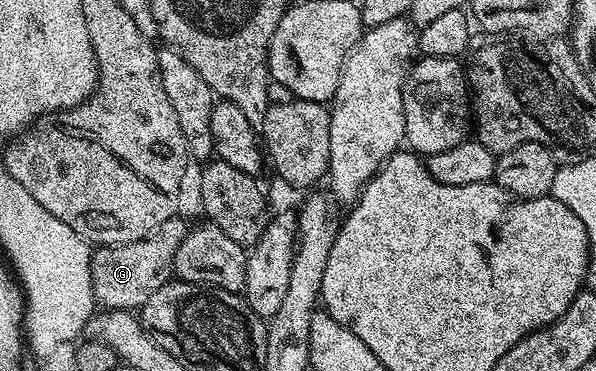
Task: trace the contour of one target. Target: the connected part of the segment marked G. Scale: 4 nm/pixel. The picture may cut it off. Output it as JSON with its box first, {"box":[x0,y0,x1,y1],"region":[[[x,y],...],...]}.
{"box":[92,218,190,310],"region":[[[180,218],[162,222],[158,232],[129,244],[100,246],[92,253],[92,289],[97,305],[101,309],[139,310],[163,284],[173,279],[174,258],[182,238],[190,231]]]}

